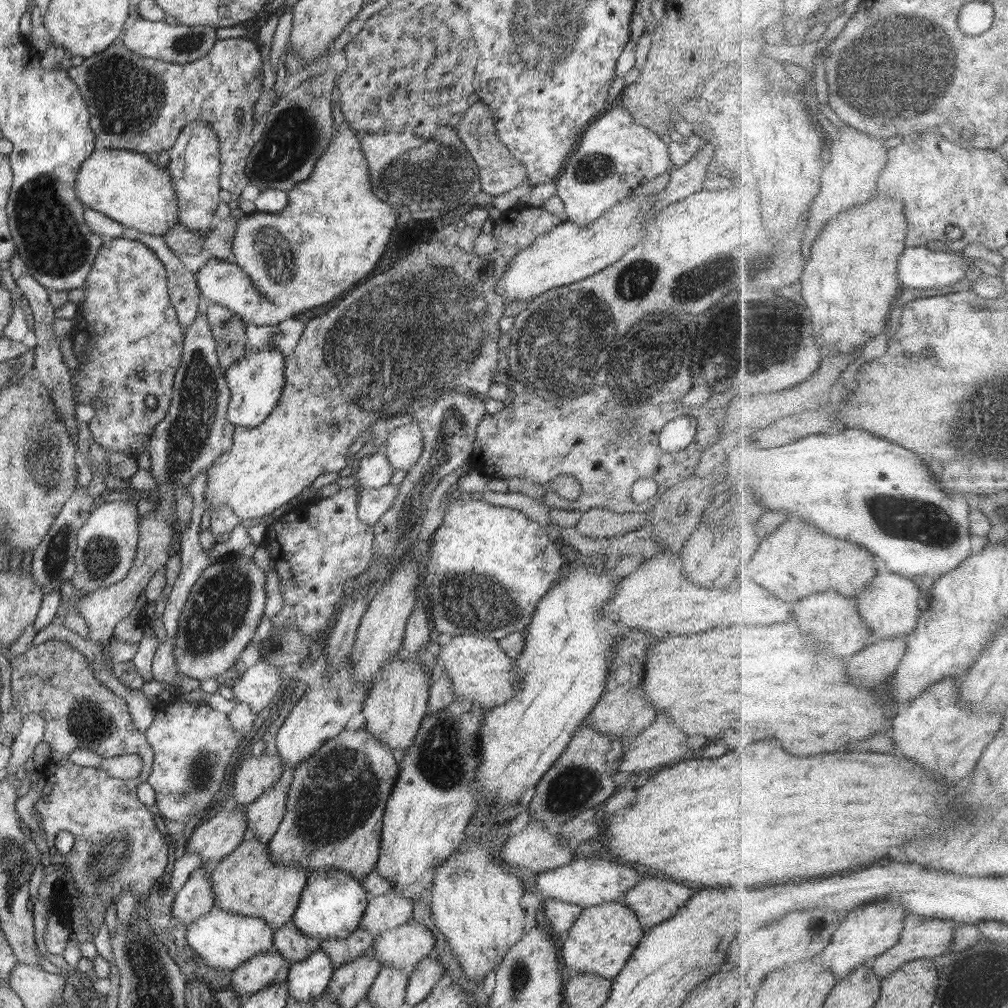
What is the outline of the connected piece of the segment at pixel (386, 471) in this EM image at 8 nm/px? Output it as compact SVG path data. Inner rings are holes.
M384 451L364 455L360 459L356 485L360 489L382 488L390 482L395 471Z

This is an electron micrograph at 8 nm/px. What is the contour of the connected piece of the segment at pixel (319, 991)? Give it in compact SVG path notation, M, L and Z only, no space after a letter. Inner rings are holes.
M324 949L314 951L308 958L291 964L288 972L288 997L298 1001L314 1001L326 992L334 965Z

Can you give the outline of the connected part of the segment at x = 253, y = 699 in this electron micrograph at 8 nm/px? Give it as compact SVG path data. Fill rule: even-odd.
M259 659L256 664L246 669L241 680L234 687L234 701L244 702L250 711L257 715L268 706L280 689L280 670L270 662Z

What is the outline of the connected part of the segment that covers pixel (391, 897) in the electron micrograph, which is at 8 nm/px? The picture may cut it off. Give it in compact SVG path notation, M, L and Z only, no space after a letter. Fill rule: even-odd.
M392 890L386 894L370 897L364 910L360 927L370 930L376 938L382 931L392 930L412 919L414 902Z

